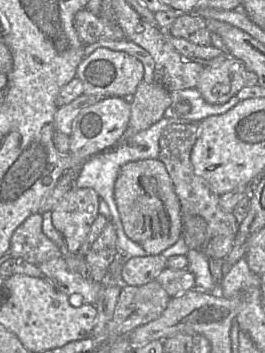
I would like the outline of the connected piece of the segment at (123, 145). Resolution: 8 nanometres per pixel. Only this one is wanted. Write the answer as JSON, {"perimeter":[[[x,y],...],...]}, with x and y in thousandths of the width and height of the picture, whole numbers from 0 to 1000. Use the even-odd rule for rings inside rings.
{"perimeter":[[[713,249],[698,255],[642,261],[649,292],[626,314],[626,326],[604,337],[596,346],[577,351],[551,368],[540,368],[491,391],[460,391],[430,416],[385,428],[332,453],[325,453],[302,482],[291,484],[283,499],[283,530],[291,533],[351,533],[370,547],[377,561],[385,561],[411,584],[423,632],[434,640],[442,657],[442,705],[464,708],[464,722],[475,728],[540,728],[558,722],[555,714],[517,688],[498,683],[468,657],[453,606],[445,598],[442,575],[430,552],[434,513],[449,496],[457,476],[498,456],[547,453],[547,450],[596,450],[600,448],[600,394],[611,371],[642,351],[683,348],[694,340],[679,340],[683,329],[664,326],[717,326],[732,314],[732,300],[725,300],[725,272],[736,272],[736,258],[743,249]],[[683,286],[706,286],[721,297],[721,312],[706,323],[668,320],[660,306],[664,297]]]}

